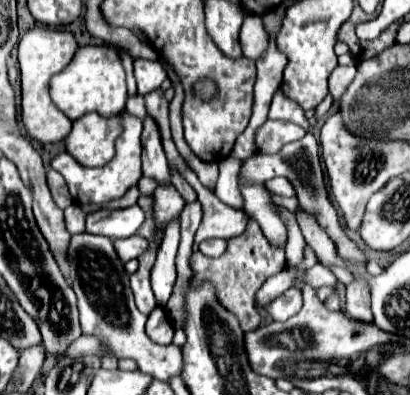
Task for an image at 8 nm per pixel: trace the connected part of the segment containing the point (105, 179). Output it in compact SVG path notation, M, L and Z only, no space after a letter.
M126 111L122 115L124 115L124 133L116 141L116 155L114 155L114 159L110 163L106 163L104 167L98 167L98 169L84 167L80 163L76 163L74 157L68 151L62 151L60 155L56 155L52 159L52 169L56 169L66 179L66 183L70 187L72 199L76 203L80 203L80 205L86 205L86 203L104 203L104 201L122 197L142 177L142 171L140 171L142 121L136 119L136 117L132 117L132 115L128 115Z

